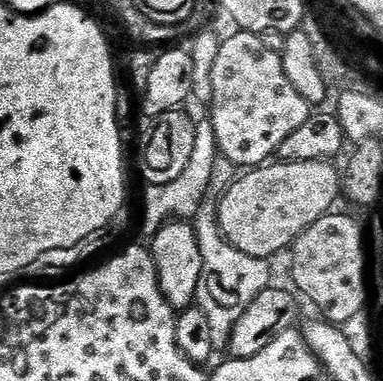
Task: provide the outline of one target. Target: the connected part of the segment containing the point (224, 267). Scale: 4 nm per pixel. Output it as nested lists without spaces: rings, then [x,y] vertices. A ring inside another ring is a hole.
[[[220,156],[213,168],[210,196],[203,201],[202,208],[193,219],[197,232],[197,244],[201,244],[201,284],[197,284],[195,301],[201,312],[209,319],[209,332],[213,336],[213,344],[217,348],[226,347],[229,336],[233,332],[233,324],[241,320],[245,308],[261,296],[268,286],[272,285],[272,263],[265,258],[254,258],[241,252],[233,243],[223,236],[223,229],[219,226],[219,205],[216,200],[230,189],[237,177],[237,168],[231,161]]]

